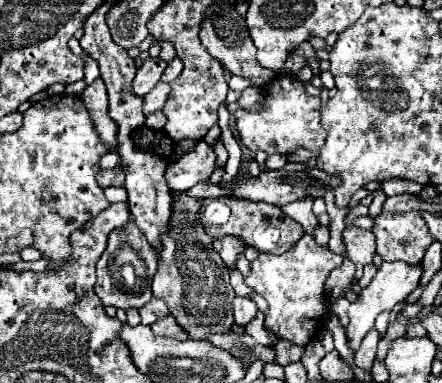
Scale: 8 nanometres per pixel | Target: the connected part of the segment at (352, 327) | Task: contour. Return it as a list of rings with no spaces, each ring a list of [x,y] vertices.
[[[393,261],[393,263],[383,263],[379,269],[377,269],[377,275],[371,279],[371,283],[359,293],[357,301],[351,303],[349,307],[349,327],[347,327],[347,341],[349,341],[349,347],[353,351],[357,351],[357,347],[361,345],[363,337],[373,329],[375,325],[375,317],[381,313],[381,311],[391,311],[397,303],[401,303],[403,299],[407,299],[419,285],[419,279],[423,275],[423,265],[409,265],[409,263],[403,263],[403,261]]]

